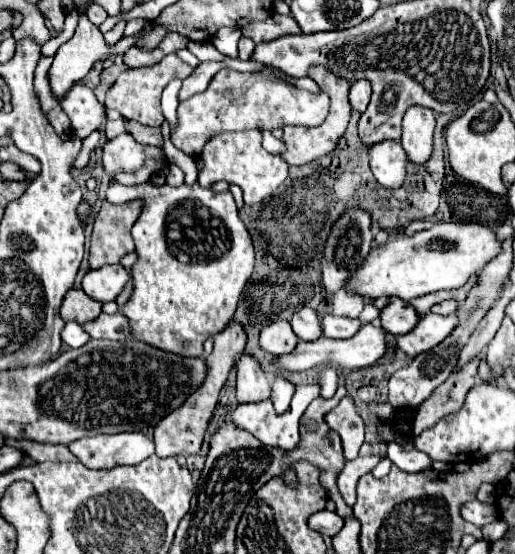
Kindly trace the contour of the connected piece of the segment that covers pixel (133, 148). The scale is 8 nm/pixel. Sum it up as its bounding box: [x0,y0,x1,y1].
[102,133,166,177]

